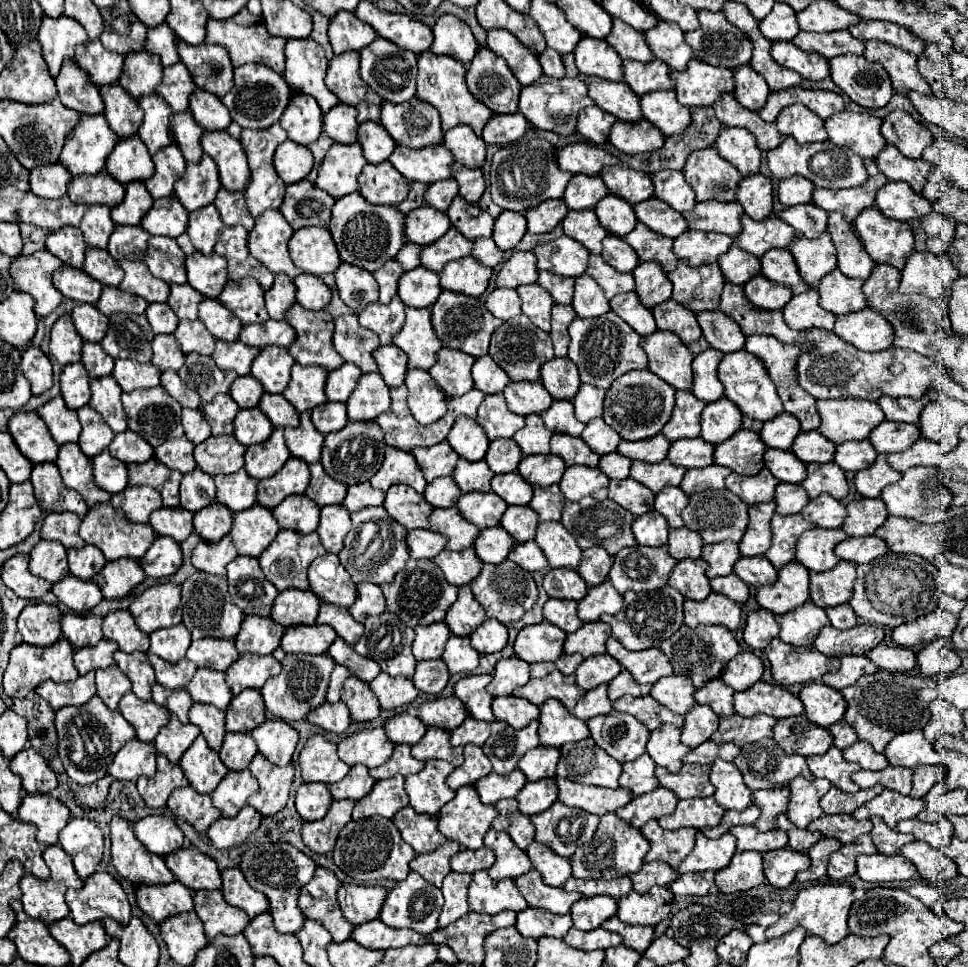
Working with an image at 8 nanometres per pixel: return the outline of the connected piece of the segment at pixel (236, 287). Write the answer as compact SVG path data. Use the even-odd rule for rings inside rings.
M228 280L218 300L220 304L224 304L224 308L234 312L242 324L262 324L268 320L268 312L264 306L264 290L256 284L256 280Z

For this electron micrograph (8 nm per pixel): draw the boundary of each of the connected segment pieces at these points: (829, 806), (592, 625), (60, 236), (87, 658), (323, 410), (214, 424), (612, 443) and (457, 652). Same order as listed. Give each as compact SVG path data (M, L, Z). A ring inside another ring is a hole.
M874 786L868 790L858 790L856 794L846 794L840 788L830 788L822 800L820 806L824 810L824 814L852 814L856 808L860 808L862 804L866 804L868 800L872 800L874 796L878 796L884 788L882 786Z
M596 620L582 624L580 630L566 636L564 654L582 654L584 658L606 654L606 640L610 638L608 624Z
M60 228L56 232L50 232L46 238L46 248L72 268L82 268L84 264L86 244L78 228Z
M100 640L100 644L84 650L76 650L74 664L80 674L86 674L90 670L100 670L114 666L114 652L118 650L118 644L112 640Z
M324 402L316 408L312 408L312 422L314 422L316 430L322 432L322 434L342 430L348 424L346 404L342 404L342 402Z
M230 394L216 396L216 400L200 404L200 412L204 414L206 422L210 424L214 436L234 434L234 418L236 418L238 410L240 410L240 406L232 400Z
M596 418L592 422L586 424L584 432L582 432L582 440L590 446L592 452L596 452L598 456L610 454L616 450L616 446L620 444L620 436L616 430L612 430L602 418Z
M450 636L442 652L442 660L446 662L450 674L472 672L478 666L478 658L480 654L470 646L470 638L460 636Z

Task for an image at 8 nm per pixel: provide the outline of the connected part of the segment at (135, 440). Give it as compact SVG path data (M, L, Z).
M126 430L124 434L116 434L114 440L108 446L110 454L126 464L130 462L148 462L154 458L154 448L140 436L136 436L136 432Z

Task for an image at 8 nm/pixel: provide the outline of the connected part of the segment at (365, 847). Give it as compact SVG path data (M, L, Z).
M376 816L376 818L350 820L340 830L332 856L334 856L334 864L346 876L362 884L370 884L374 880L396 880L396 882L404 880L410 872L410 862L416 858L416 852L410 844L404 842L392 820L384 820Z

